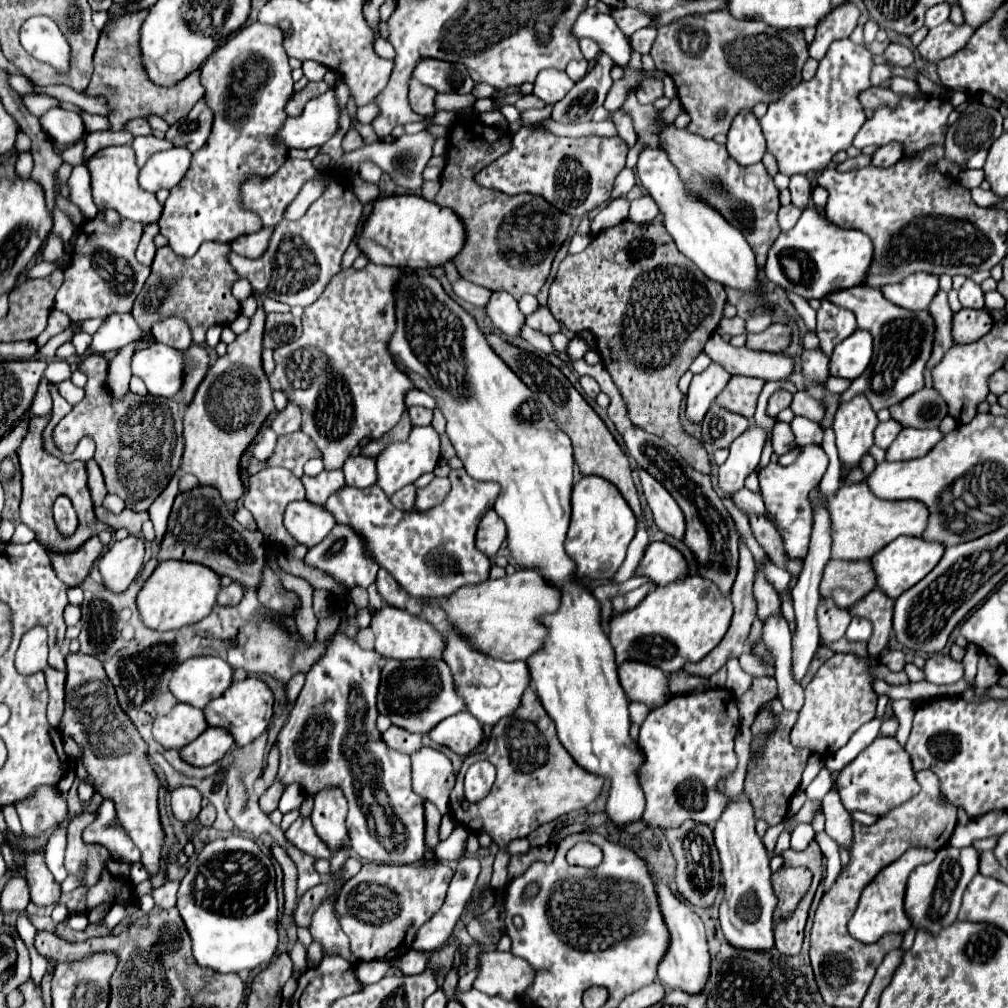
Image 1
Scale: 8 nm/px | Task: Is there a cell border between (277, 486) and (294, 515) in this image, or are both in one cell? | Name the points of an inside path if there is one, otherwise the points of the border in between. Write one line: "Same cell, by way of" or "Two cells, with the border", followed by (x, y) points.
Two cells, with the border (298, 544), (295, 537), (291, 536), (287, 528), (284, 527), (284, 509), (291, 502), (306, 499)

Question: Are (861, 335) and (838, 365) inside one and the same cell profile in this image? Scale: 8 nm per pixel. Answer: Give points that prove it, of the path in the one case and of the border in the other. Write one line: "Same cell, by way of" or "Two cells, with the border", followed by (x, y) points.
Same cell, by way of (846, 349)

